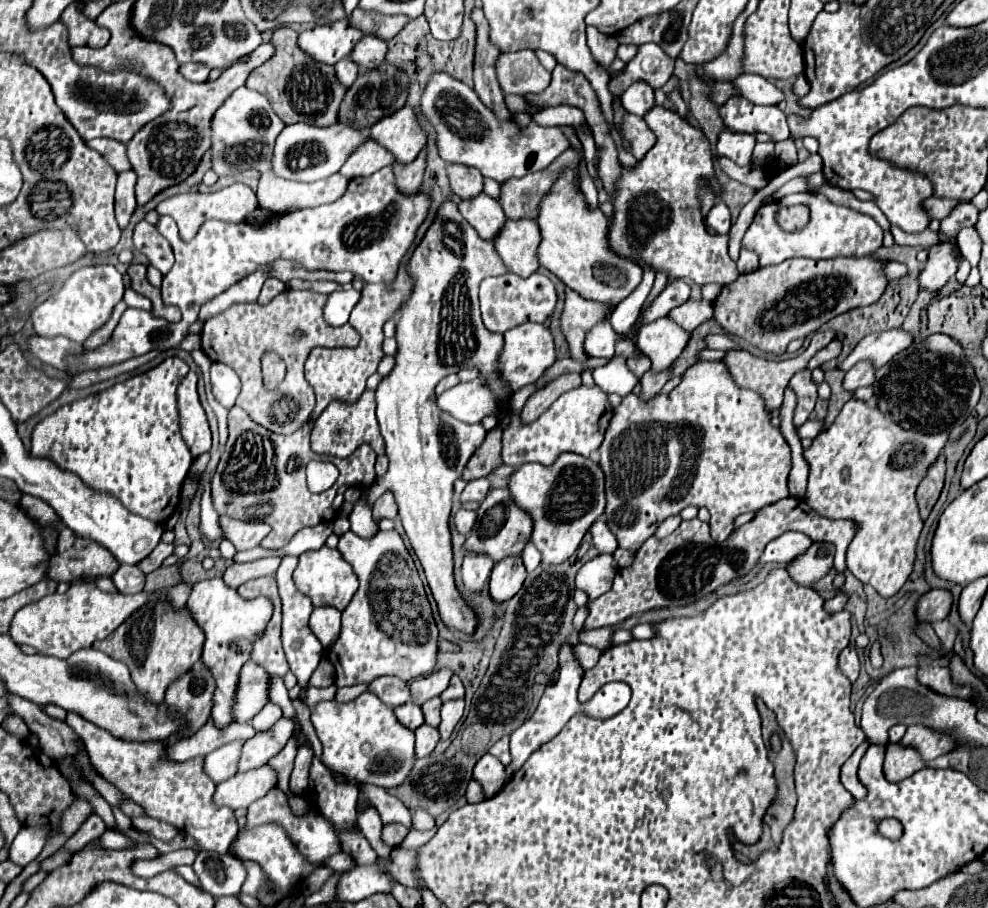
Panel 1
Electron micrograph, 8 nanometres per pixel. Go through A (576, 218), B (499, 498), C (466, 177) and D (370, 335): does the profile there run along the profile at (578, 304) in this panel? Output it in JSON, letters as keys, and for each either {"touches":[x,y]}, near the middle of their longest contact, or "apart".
{"A":{"touches":[589,299]},"B":"apart","C":"apart","D":"apart"}

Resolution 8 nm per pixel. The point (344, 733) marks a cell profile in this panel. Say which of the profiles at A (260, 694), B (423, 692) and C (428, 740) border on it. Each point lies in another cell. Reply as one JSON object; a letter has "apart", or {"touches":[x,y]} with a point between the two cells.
{"A":"apart","B":"apart","C":{"touches":[414,744]}}

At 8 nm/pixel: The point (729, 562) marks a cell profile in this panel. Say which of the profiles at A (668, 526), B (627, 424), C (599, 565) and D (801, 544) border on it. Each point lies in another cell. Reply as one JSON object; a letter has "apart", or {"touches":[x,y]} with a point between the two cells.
{"A":{"touches":[670,534]},"B":{"touches":[716,540]},"C":{"touches":[609,589]},"D":{"touches":[780,536]}}

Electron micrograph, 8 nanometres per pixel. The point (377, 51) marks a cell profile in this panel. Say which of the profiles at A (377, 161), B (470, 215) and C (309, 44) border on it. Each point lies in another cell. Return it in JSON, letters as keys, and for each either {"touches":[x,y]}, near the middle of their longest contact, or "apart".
{"A":"apart","B":"apart","C":{"touches":[355,44]}}

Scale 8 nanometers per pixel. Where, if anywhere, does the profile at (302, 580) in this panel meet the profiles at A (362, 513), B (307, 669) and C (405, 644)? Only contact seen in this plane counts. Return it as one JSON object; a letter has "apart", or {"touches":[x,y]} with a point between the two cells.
{"A":"apart","B":{"touches":[298,588]},"C":{"touches":[355,576]}}

